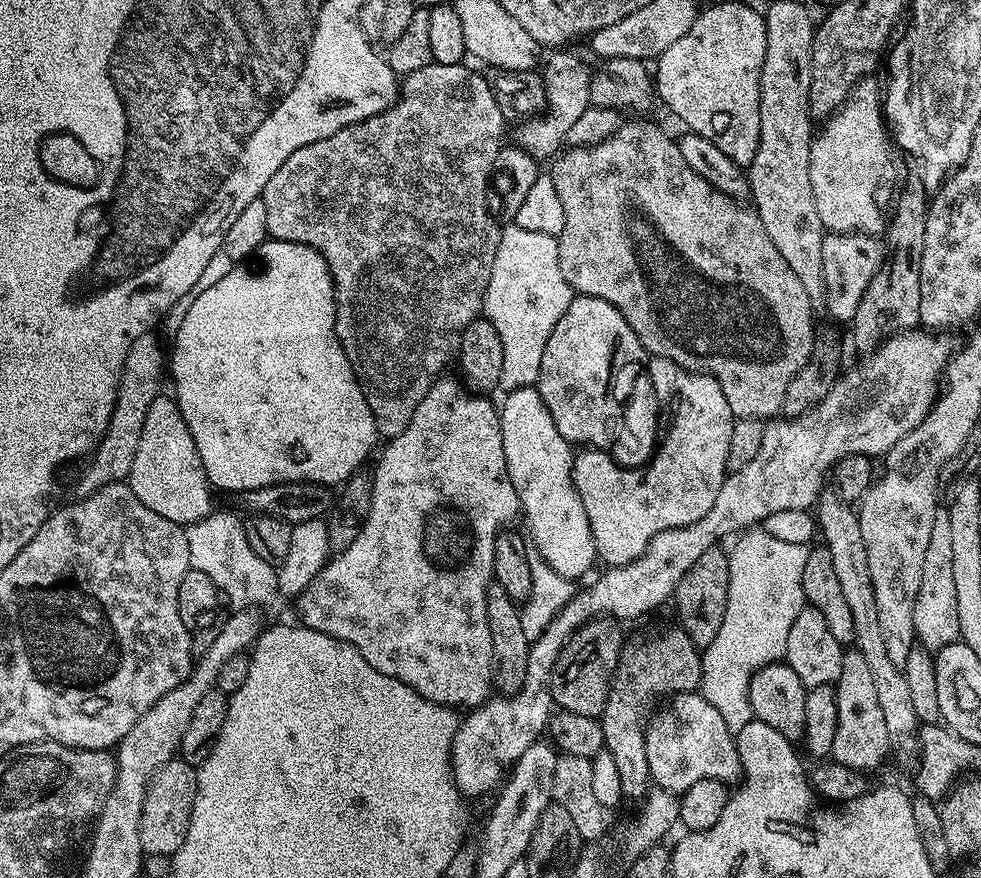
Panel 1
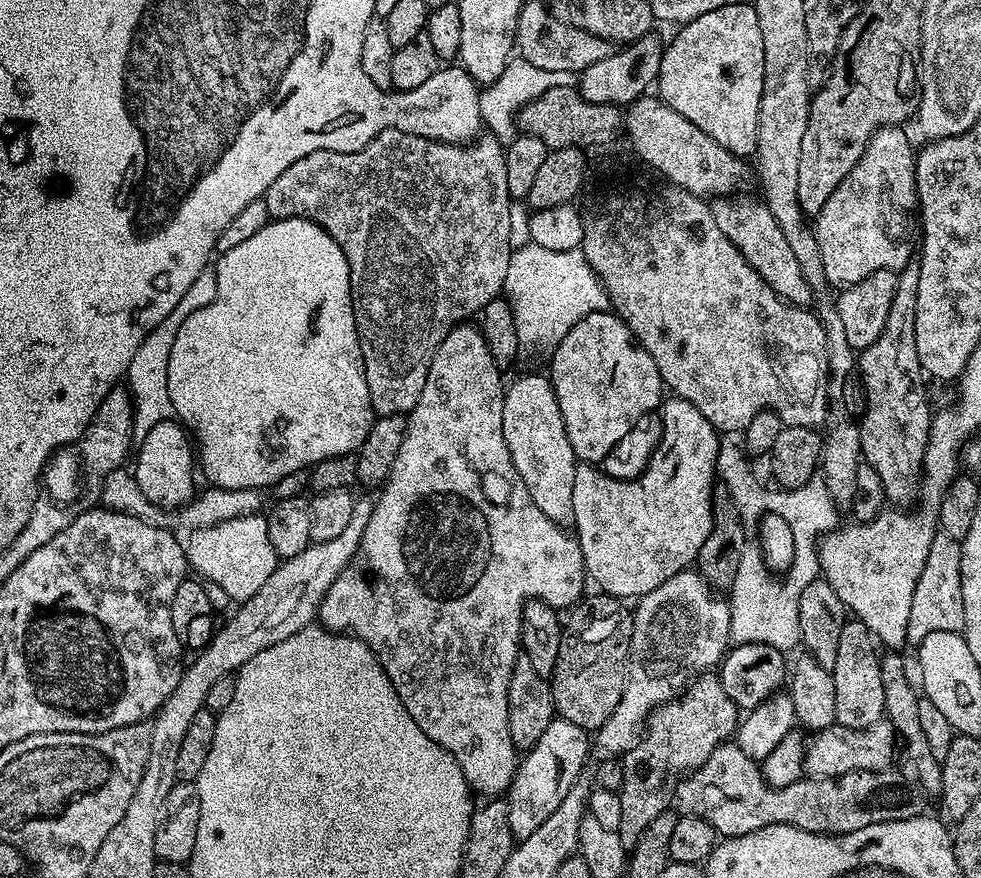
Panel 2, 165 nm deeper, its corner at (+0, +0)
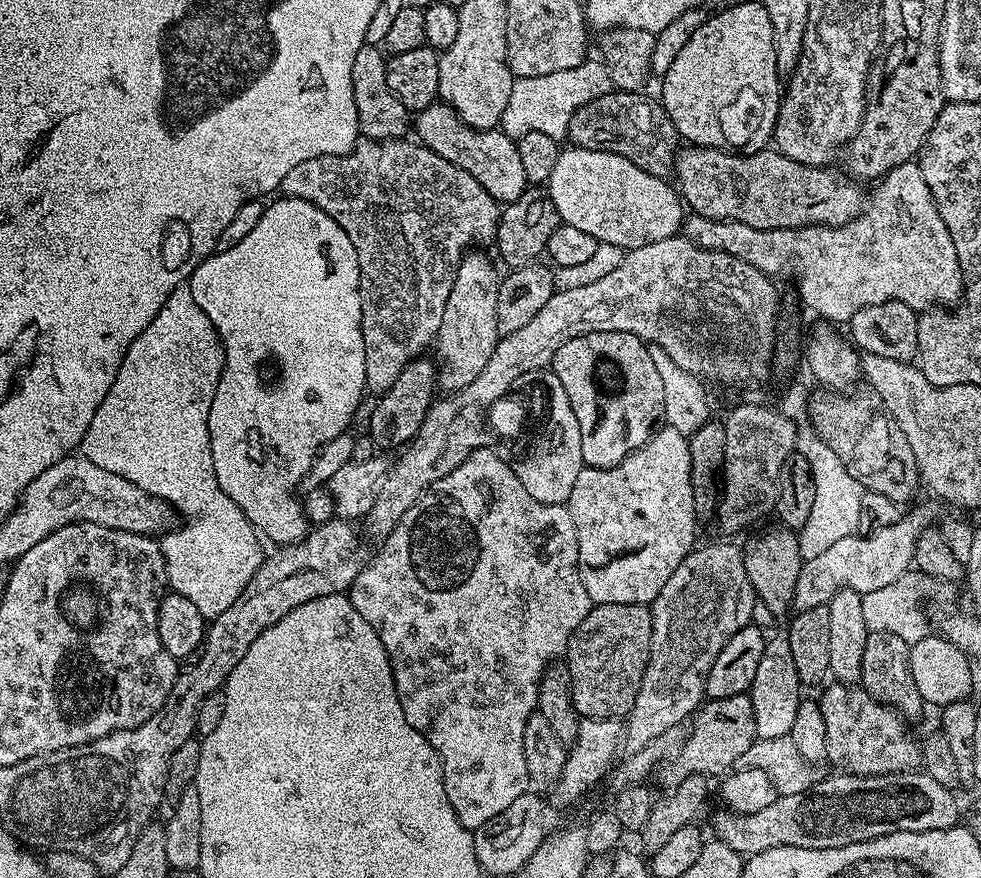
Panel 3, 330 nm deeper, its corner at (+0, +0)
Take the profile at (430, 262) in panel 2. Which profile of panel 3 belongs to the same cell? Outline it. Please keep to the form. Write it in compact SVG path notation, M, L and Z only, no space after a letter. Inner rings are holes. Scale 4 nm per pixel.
M412 138L391 140L361 139L351 152L341 156L319 156L318 158L306 158L294 166L294 170L288 171L286 178L282 178L279 191L287 198L298 198L302 202L310 202L318 206L318 210L326 210L342 230L354 242L354 254L358 254L358 270L360 271L360 297L362 298L362 338L366 346L366 388L369 393L379 394L390 390L398 379L398 374L406 370L406 366L412 360L423 357L424 352L429 351L430 345L438 334L438 326L442 326L442 310L446 310L446 298L450 298L450 286L454 286L454 274L462 262L465 252L473 246L484 246L484 243L495 241L496 226L500 223L501 205L496 199L486 192L476 179L466 170L446 162L446 158L439 156L434 150L430 150L423 142L417 142Z

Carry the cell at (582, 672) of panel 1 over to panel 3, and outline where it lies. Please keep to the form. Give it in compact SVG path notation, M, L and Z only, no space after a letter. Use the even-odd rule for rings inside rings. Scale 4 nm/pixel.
M598 604L586 614L578 630L568 640L566 663L572 679L572 705L577 714L586 720L623 721L638 698L642 674L650 654L652 637L652 609L646 604Z

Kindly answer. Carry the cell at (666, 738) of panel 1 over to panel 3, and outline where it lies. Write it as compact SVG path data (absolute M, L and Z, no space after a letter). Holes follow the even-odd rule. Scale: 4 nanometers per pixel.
M923 770L899 772L898 774L878 774L877 776L850 776L835 774L821 778L812 788L802 794L777 796L766 810L758 814L742 814L720 810L712 820L715 839L730 846L745 857L770 850L774 846L798 846L799 848L837 848L850 846L854 842L866 842L895 832L925 832L926 830L946 830L957 827L960 808L956 805L956 792L934 782Z

